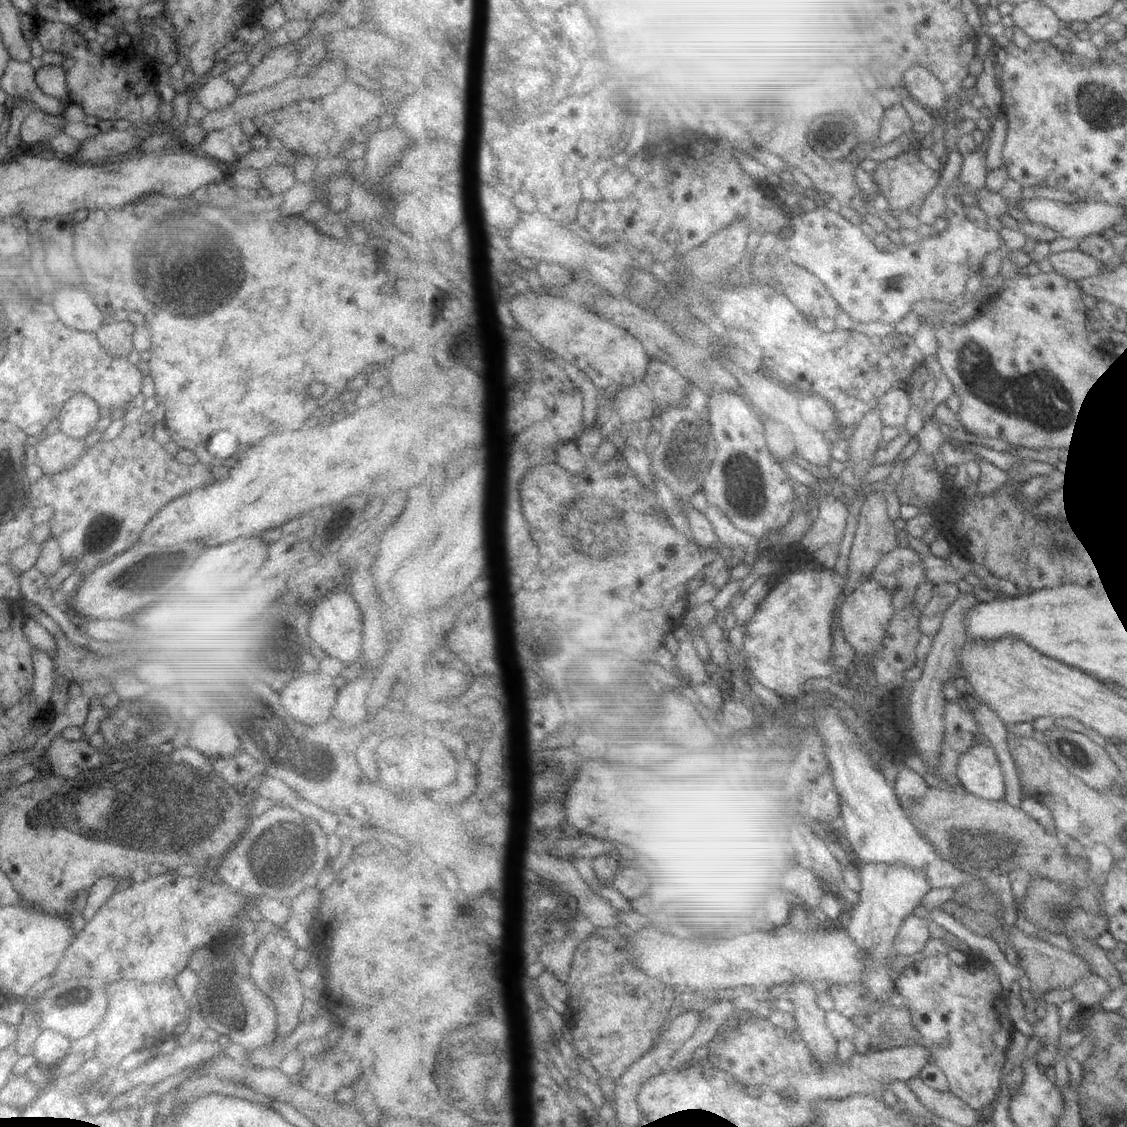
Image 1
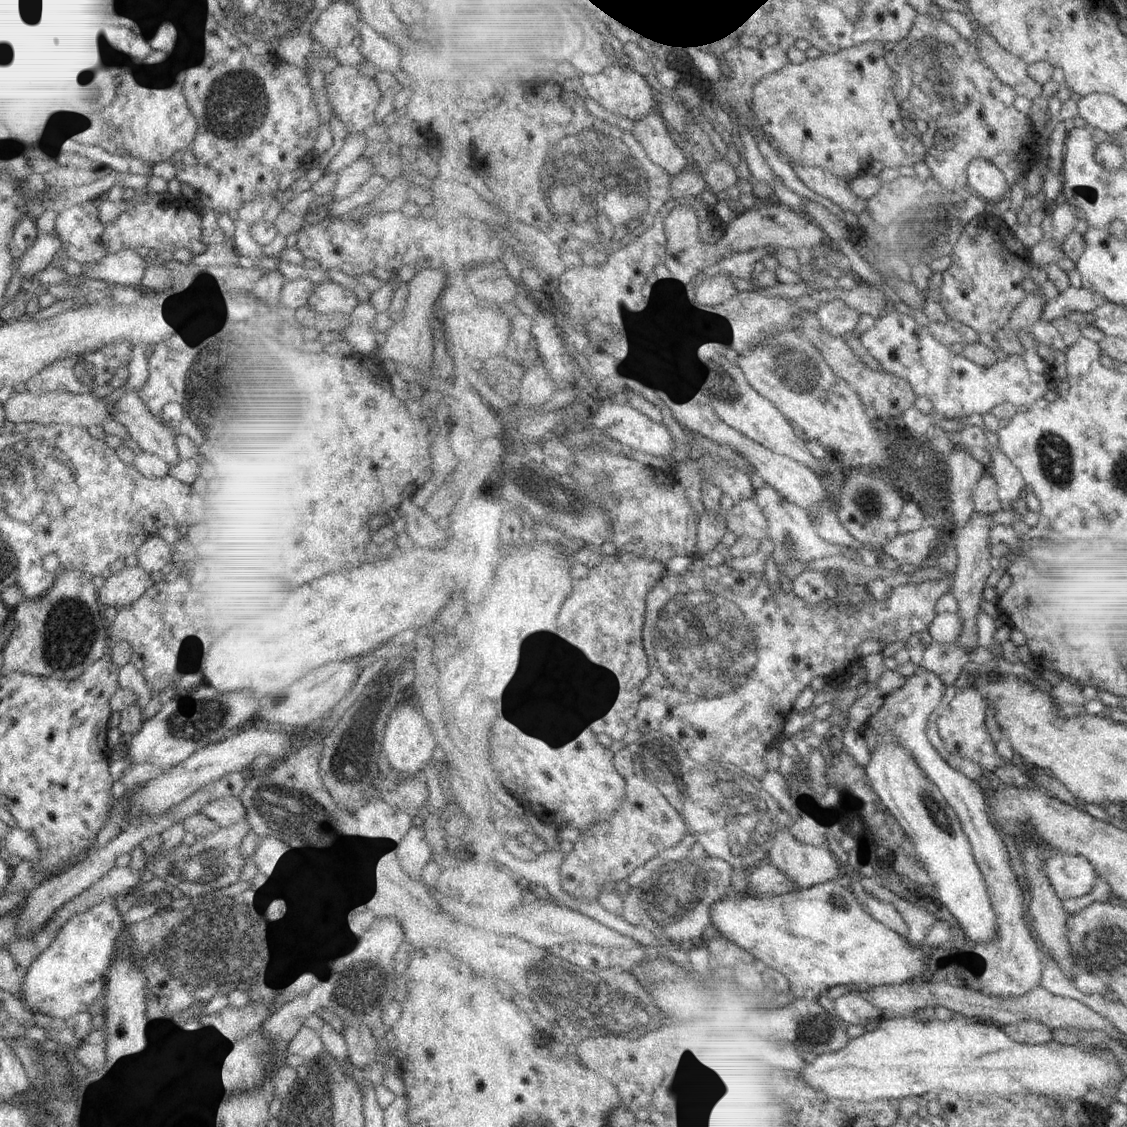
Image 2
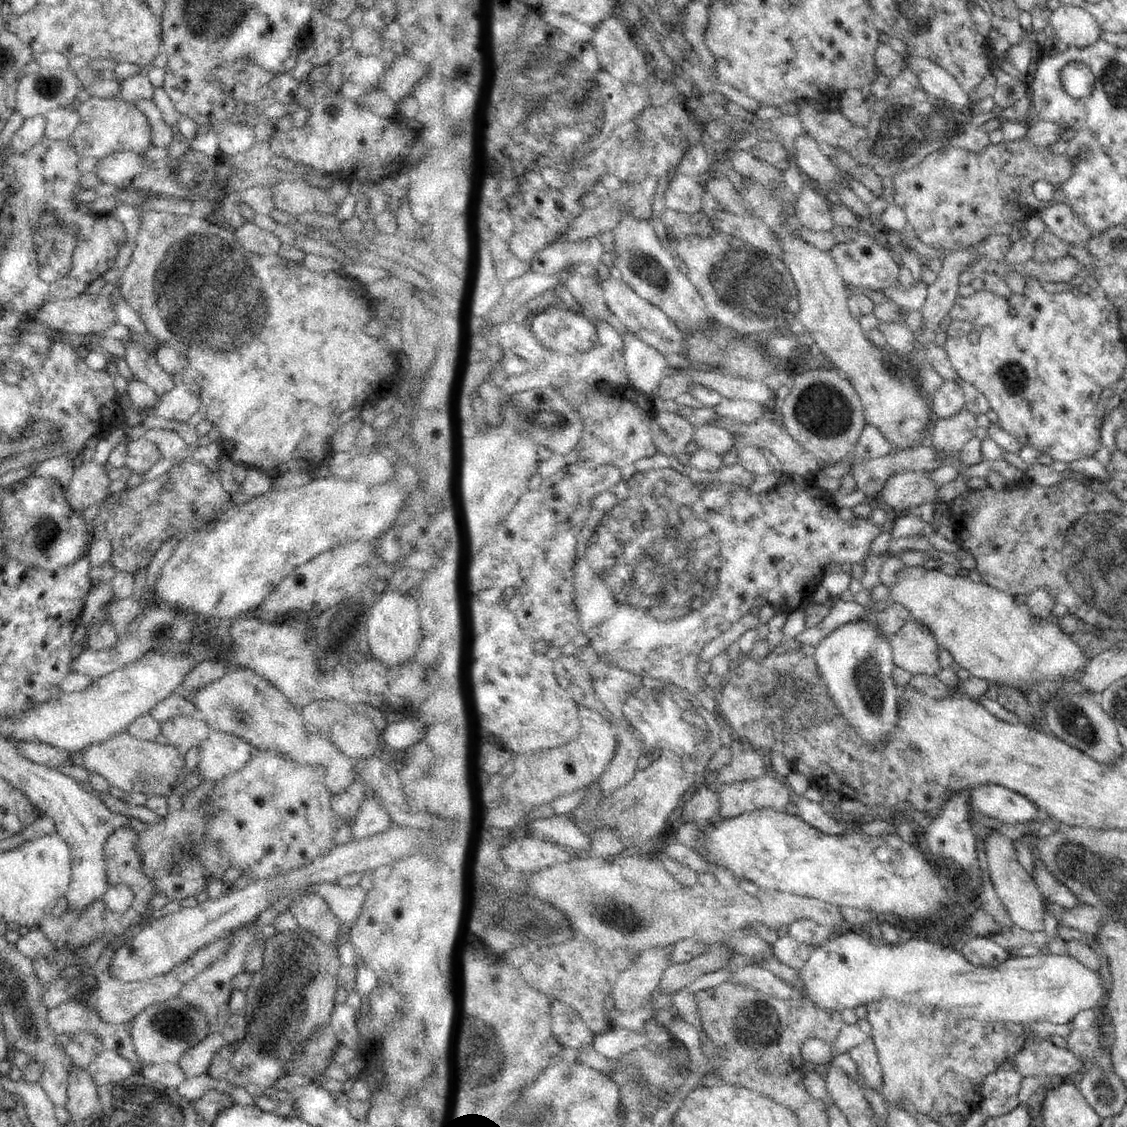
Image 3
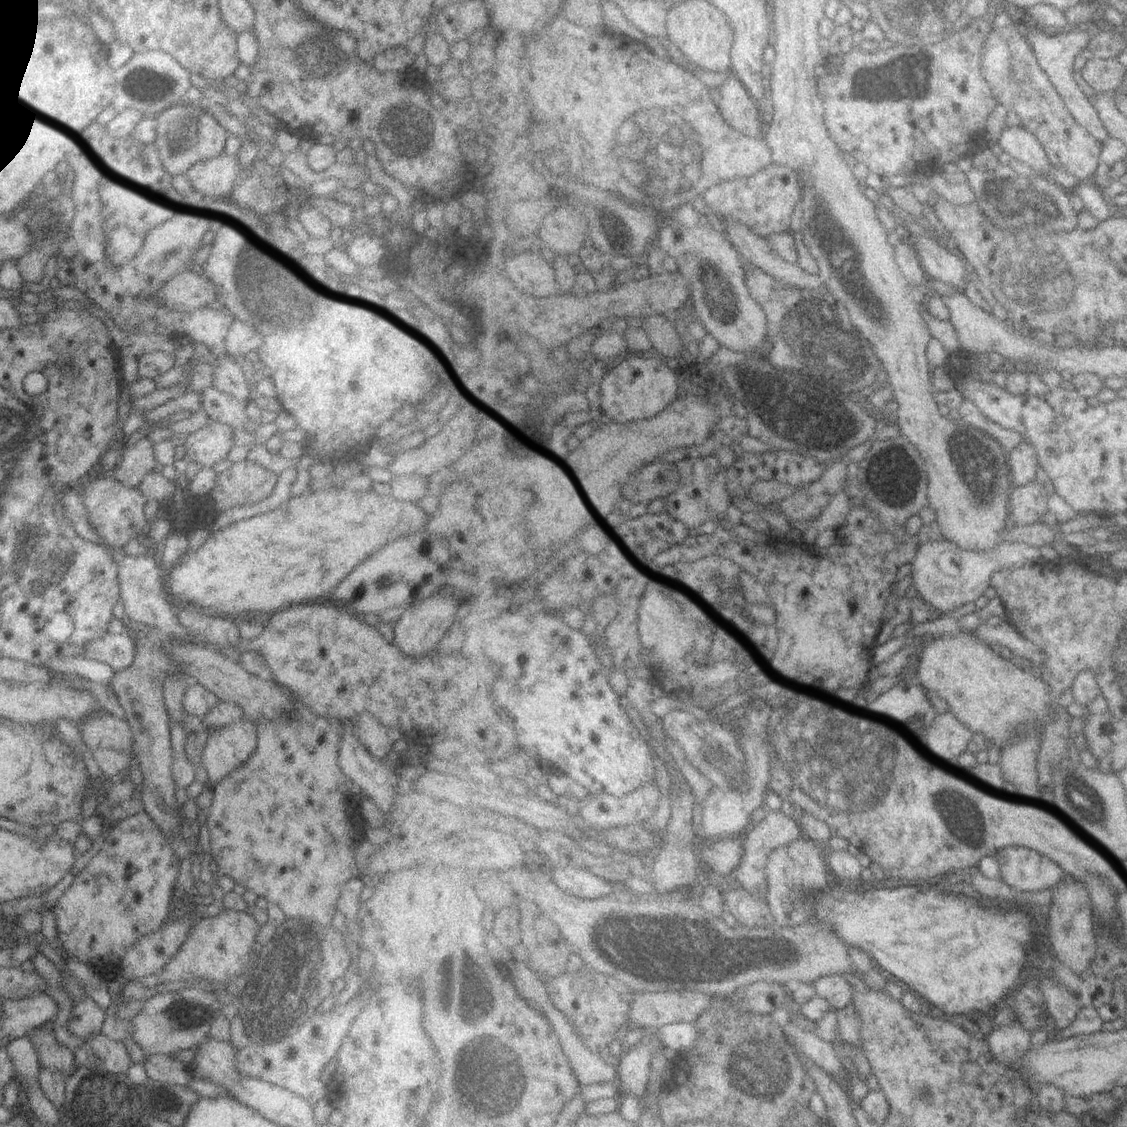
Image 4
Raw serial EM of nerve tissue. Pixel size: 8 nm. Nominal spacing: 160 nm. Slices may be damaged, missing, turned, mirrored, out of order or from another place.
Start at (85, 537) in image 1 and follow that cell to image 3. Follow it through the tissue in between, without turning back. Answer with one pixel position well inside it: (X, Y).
(138, 520)

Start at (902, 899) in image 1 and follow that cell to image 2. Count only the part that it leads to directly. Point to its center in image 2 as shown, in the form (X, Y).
(1008, 967)

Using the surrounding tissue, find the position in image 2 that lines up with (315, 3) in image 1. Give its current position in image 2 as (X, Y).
(351, 135)

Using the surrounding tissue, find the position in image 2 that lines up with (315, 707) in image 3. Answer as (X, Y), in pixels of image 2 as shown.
(346, 799)

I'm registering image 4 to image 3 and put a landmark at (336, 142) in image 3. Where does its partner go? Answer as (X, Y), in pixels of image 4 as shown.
(406, 168)

